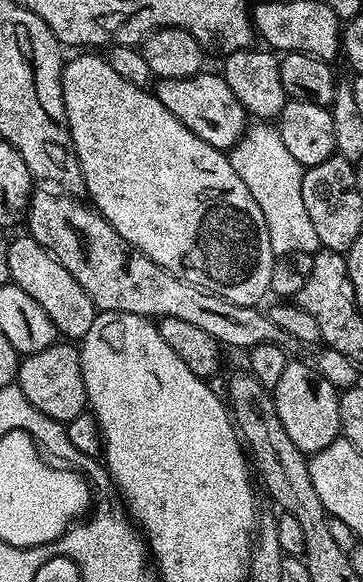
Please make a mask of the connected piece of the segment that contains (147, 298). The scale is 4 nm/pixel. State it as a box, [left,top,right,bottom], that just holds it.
[28,195,296,349]

